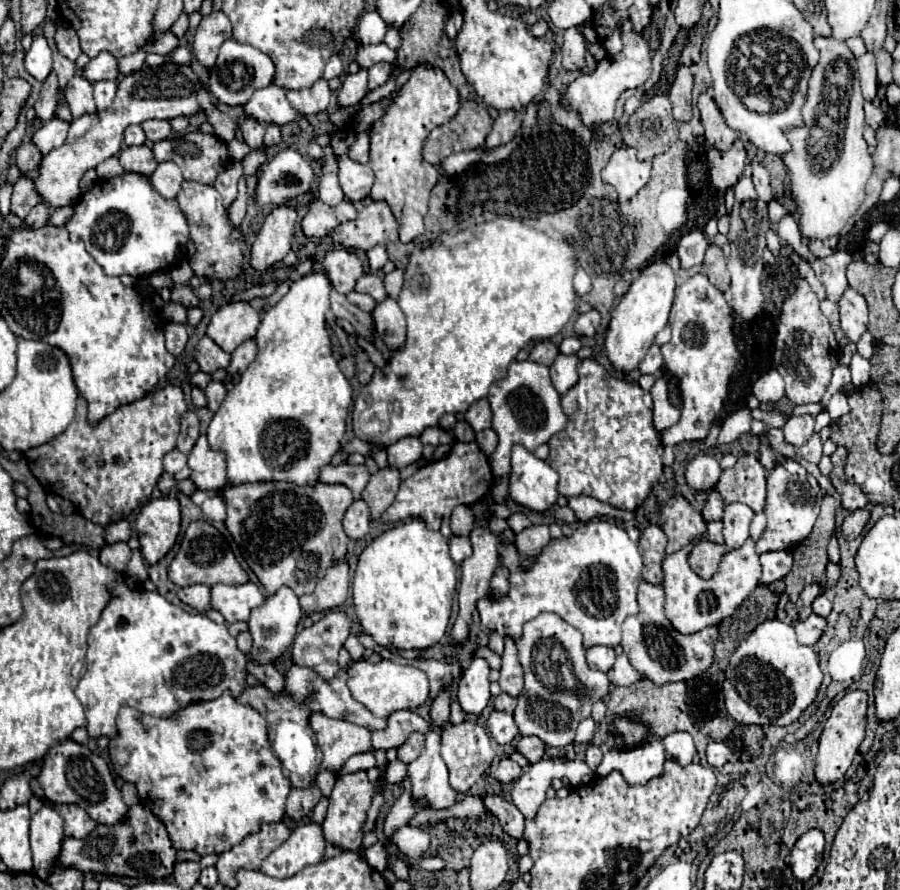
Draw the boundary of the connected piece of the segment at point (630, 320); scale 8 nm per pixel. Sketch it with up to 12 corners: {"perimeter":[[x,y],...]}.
{"perimeter":[[652,262],[612,312],[604,352],[638,368],[668,324],[674,270]]}

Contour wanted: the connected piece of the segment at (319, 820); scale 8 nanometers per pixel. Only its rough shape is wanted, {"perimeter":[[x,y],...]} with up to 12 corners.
{"perimeter":[[323,797],[310,816],[313,822],[322,825],[326,816],[328,799]]}

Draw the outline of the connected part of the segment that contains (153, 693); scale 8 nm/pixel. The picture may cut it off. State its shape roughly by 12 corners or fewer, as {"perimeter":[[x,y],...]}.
{"perimeter":[[128,586],[88,632],[90,738],[246,688],[224,624]]}

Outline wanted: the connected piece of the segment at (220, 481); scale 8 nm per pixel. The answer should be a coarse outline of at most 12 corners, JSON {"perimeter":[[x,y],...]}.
{"perimeter":[[202,434],[188,456],[198,490],[226,486],[224,452],[214,452]]}

